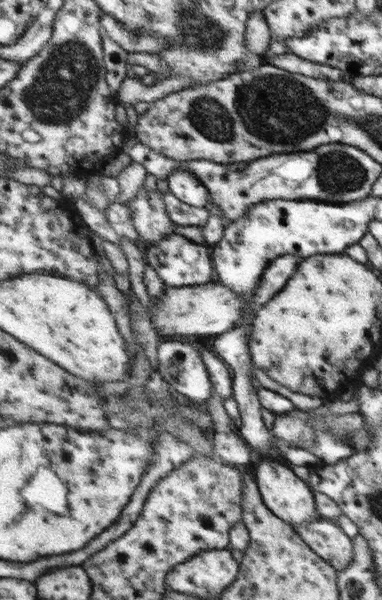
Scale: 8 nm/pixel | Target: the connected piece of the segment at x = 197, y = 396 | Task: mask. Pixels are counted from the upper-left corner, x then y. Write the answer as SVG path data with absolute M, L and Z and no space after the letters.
M180 338L160 340L156 368L184 400L204 404L214 391L205 360L200 359L200 344L180 343Z

